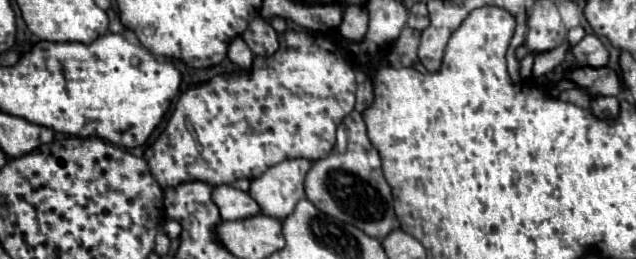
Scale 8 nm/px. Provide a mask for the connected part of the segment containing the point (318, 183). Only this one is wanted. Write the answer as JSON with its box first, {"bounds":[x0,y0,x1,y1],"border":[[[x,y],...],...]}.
{"bounds":[305,111,399,239],"border":[[[359,111],[349,113],[341,121],[337,129],[335,149],[327,157],[311,165],[305,177],[305,195],[317,209],[327,213],[329,217],[347,221],[357,229],[363,229],[363,233],[367,233],[369,237],[385,239],[387,233],[399,227],[399,221],[393,213],[391,187],[383,177],[379,153],[373,149],[367,137],[367,129]]]}

